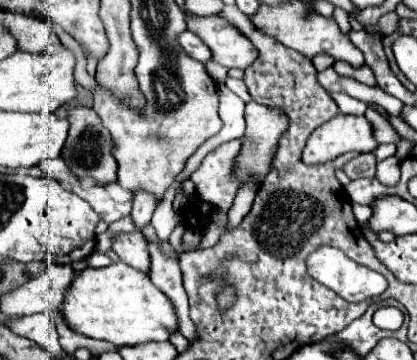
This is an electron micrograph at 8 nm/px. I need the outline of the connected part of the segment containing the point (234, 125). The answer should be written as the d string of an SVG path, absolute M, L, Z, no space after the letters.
M221 85L219 87L219 113L223 119L223 129L219 131L219 135L211 137L205 143L205 145L209 145L209 151L213 151L217 145L221 145L225 141L239 139L243 135L243 131L245 131L243 109L245 109L245 103L225 85Z

